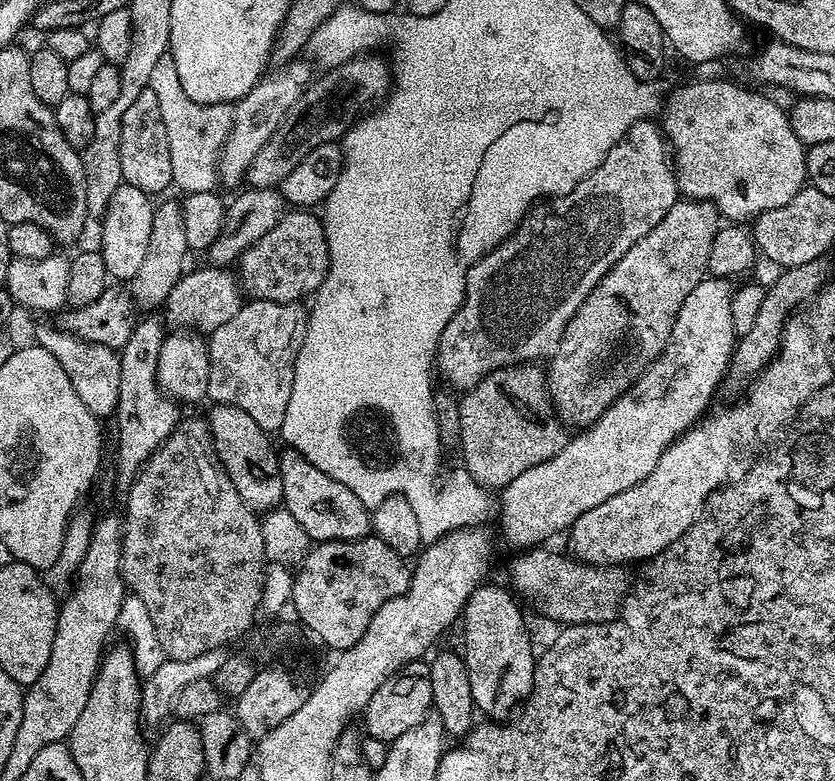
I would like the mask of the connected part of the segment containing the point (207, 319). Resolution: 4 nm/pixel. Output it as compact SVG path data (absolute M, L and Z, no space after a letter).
M220 266L203 267L196 268L193 272L192 269L185 271L180 281L174 286L174 290L170 290L170 294L163 302L163 319L169 325L172 323L173 329L195 330L200 334L210 334L214 330L218 330L218 326L230 322L230 318L234 318L234 314L238 314L242 303L242 292L233 273L231 276L228 273L231 271Z

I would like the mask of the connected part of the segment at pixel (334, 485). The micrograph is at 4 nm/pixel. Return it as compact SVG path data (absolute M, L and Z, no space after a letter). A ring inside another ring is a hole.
M289 446L279 453L279 458L284 491L283 507L294 514L294 518L298 518L309 541L357 540L369 535L370 509L360 501L358 494L354 494L354 490L350 490L350 486L342 486L342 482L330 474L322 474L318 466L314 466Z

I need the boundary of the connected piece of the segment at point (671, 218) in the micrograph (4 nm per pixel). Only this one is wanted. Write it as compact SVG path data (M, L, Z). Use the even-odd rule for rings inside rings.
M677 199L676 204L666 210L662 222L658 222L650 234L638 238L638 242L634 242L634 246L630 246L600 279L598 286L594 286L586 302L578 306L562 334L558 350L550 357L552 365L546 368L548 397L565 425L573 424L573 429L583 430L593 424L660 357L670 338L670 330L674 330L678 310L682 310L682 302L686 302L686 294L706 279L710 246L721 227L721 214L709 200Z

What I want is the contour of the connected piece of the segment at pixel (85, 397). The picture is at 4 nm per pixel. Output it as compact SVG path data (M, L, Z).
M54 326L44 328L37 334L35 343L45 348L54 358L58 358L58 366L66 370L66 378L70 378L70 386L74 386L78 398L86 405L86 410L98 418L111 417L118 406L118 384L122 378L120 369L120 352L115 348L107 348L94 342L79 340L61 332Z

